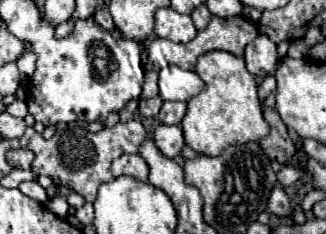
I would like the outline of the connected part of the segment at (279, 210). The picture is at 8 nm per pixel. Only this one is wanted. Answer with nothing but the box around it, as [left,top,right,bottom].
[268,184,292,216]

